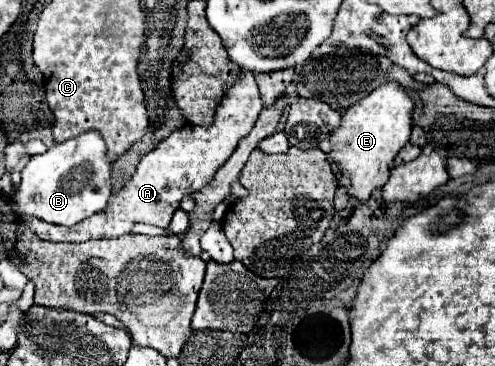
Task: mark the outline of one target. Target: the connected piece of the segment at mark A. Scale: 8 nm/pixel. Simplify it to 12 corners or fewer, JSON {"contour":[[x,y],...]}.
{"contour":[[253,73],[143,155],[107,209],[73,227],[21,219],[41,239],[83,243],[167,229],[253,129]]}

